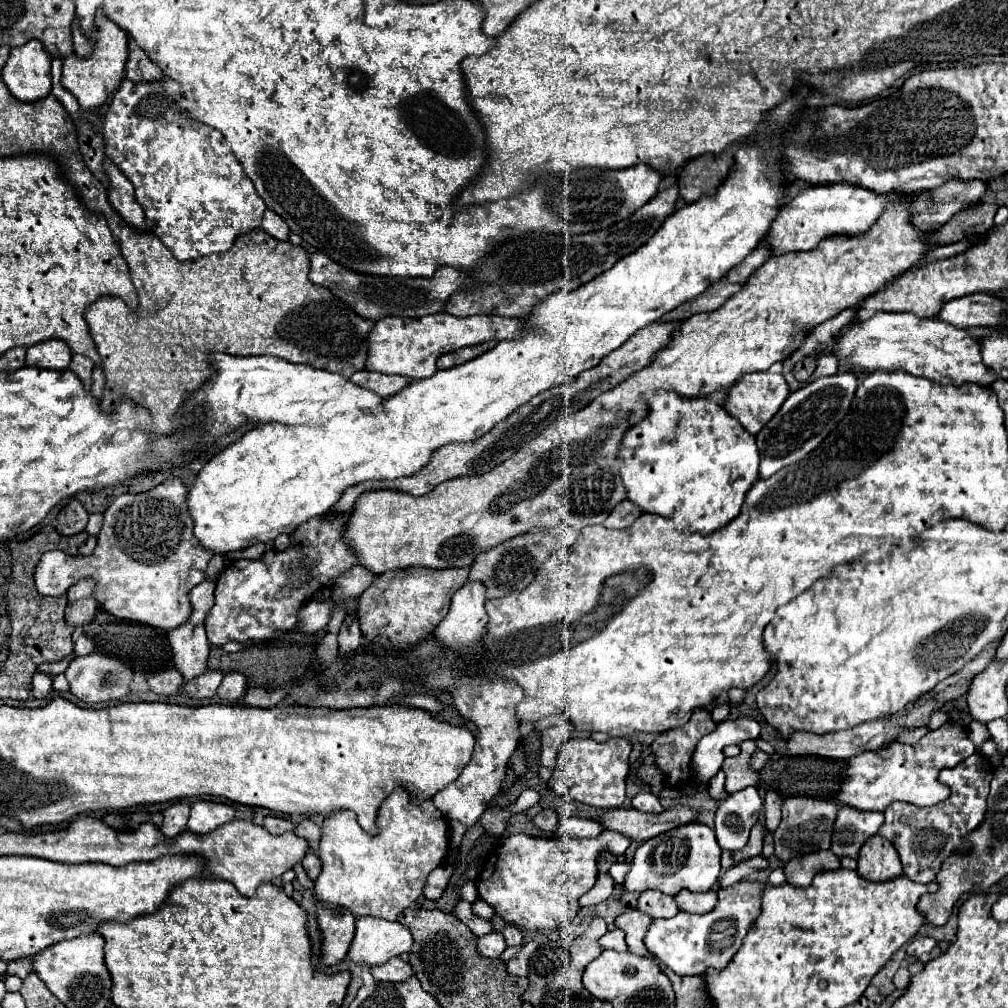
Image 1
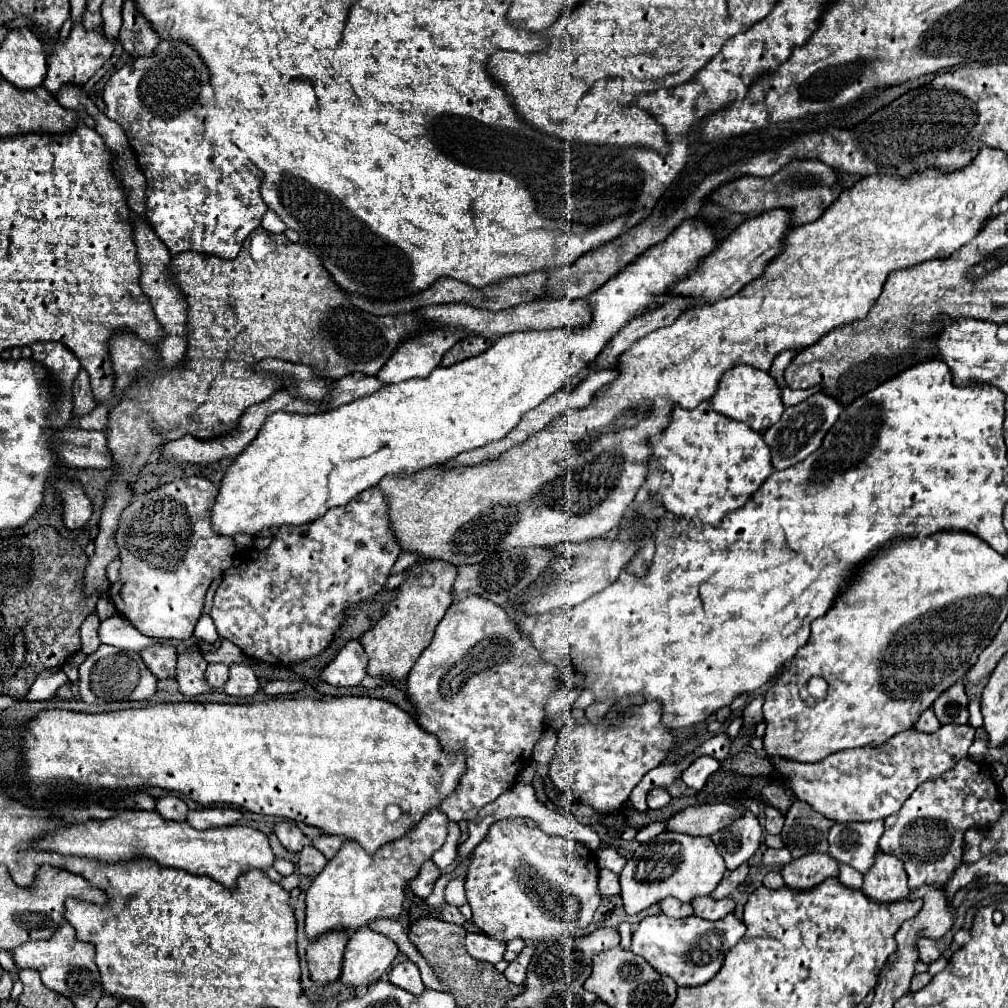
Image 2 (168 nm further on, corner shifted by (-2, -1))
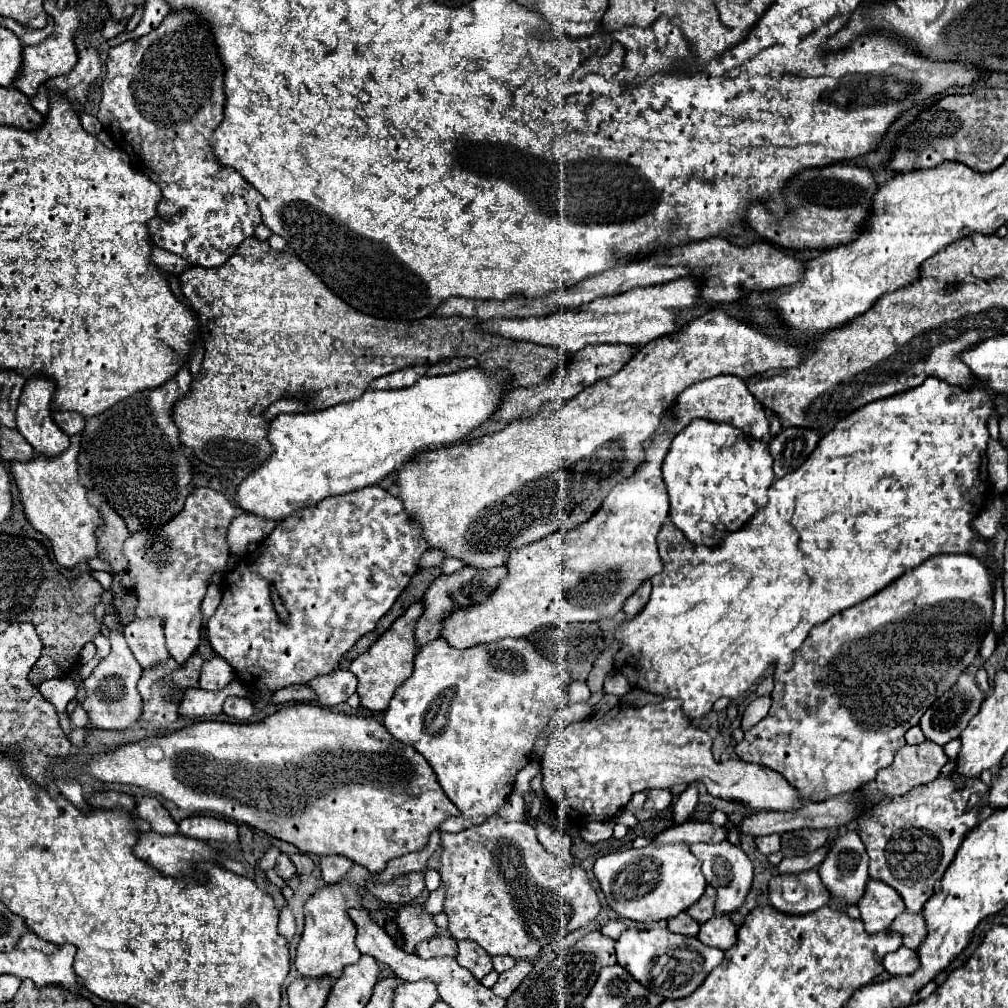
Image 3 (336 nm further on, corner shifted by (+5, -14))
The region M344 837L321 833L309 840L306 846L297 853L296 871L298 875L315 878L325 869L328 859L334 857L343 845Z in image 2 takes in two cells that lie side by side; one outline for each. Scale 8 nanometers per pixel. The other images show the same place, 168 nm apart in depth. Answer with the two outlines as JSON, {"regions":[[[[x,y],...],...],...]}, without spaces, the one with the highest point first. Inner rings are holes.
{"regions":[[[[321,833],[317,838],[313,838],[313,840],[309,840],[308,842],[314,848],[317,848],[325,858],[331,859],[337,851],[340,851],[343,841],[344,837]]],[[[307,841],[306,846],[297,853],[296,871],[298,875],[306,876],[307,878],[315,878],[325,869],[328,858],[325,858],[317,848],[314,848]]]]}

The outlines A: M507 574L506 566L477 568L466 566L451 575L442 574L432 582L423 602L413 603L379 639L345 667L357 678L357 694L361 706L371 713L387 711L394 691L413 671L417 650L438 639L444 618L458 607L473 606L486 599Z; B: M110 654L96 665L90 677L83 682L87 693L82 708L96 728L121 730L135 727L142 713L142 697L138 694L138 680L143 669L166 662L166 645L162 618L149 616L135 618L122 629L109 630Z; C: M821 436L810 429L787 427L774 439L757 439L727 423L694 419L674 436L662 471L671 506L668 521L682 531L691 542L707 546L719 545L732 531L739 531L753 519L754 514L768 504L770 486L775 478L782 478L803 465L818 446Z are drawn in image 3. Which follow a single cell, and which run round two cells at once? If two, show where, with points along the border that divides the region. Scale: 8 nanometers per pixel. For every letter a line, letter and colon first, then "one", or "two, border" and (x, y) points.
A: two, border (423, 602), (423, 610), (413, 628), (413, 637), (417, 649)
B: two, border (122, 629), (127, 647), (135, 660), (143, 668)
C: two, border (768, 441), (769, 452), (772, 458), (772, 472), (775, 477)

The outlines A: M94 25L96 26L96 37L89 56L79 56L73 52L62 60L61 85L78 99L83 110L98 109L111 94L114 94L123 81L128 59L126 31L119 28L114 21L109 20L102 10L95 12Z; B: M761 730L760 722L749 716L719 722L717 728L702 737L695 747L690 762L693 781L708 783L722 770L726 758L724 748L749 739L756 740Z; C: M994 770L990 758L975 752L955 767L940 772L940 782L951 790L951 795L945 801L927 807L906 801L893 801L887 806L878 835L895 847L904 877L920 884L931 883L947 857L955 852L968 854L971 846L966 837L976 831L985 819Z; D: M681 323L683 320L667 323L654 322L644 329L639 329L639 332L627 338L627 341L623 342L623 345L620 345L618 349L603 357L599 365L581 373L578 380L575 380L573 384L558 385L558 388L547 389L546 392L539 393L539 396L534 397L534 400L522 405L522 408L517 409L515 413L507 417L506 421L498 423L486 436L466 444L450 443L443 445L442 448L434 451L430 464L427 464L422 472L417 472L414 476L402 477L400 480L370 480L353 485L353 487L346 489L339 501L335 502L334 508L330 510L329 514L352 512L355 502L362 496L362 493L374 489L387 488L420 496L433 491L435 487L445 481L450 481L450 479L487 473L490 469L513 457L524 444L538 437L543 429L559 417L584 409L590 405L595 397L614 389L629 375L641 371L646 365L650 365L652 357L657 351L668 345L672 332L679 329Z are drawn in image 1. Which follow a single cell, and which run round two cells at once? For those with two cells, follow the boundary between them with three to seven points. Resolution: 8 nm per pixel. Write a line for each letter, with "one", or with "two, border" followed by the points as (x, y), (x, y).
A: one
B: one
C: one
D: one

